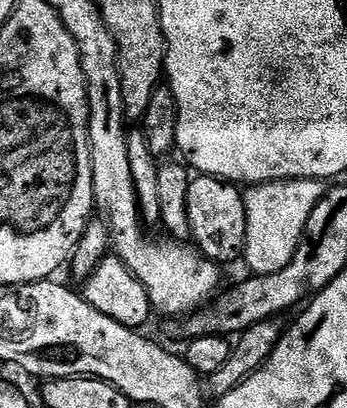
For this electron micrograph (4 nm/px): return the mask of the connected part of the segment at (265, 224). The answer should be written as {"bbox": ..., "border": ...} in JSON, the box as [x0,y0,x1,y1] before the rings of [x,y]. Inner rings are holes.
{"bbox":[244,181,327,275],"border":[[[266,181],[264,185],[250,185],[244,190],[245,210],[247,211],[247,243],[245,244],[244,264],[249,264],[248,272],[253,275],[271,275],[283,271],[295,255],[302,235],[305,234],[307,219],[327,191],[319,181]]]}

